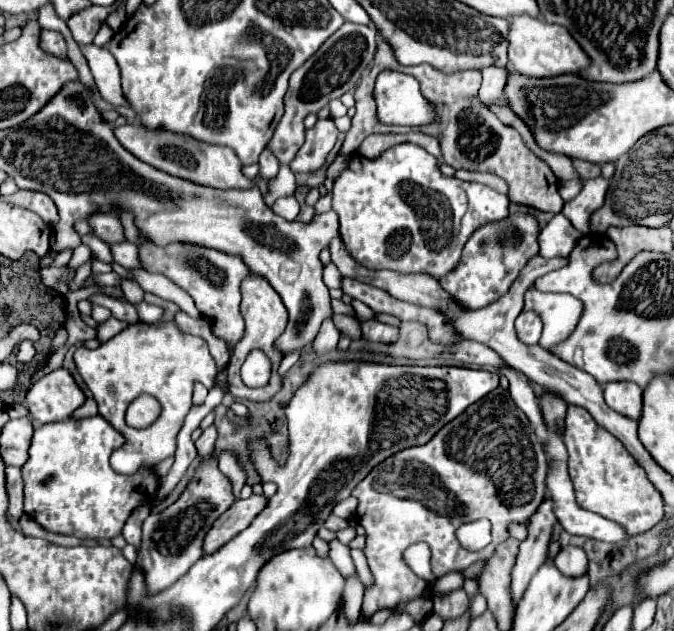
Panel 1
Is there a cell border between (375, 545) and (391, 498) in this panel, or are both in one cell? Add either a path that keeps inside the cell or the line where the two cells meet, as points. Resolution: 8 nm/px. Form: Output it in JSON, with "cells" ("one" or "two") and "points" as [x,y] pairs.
{"cells":"one","points":[[385,522]]}

